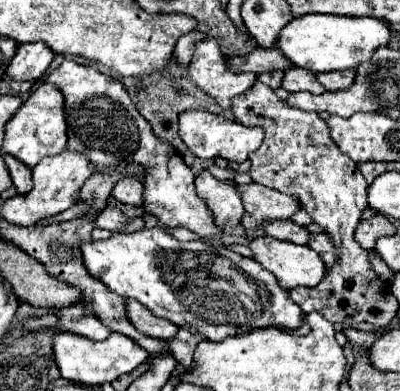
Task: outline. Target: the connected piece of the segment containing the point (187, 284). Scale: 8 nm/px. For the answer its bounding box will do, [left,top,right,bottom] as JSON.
[82,228,304,342]

